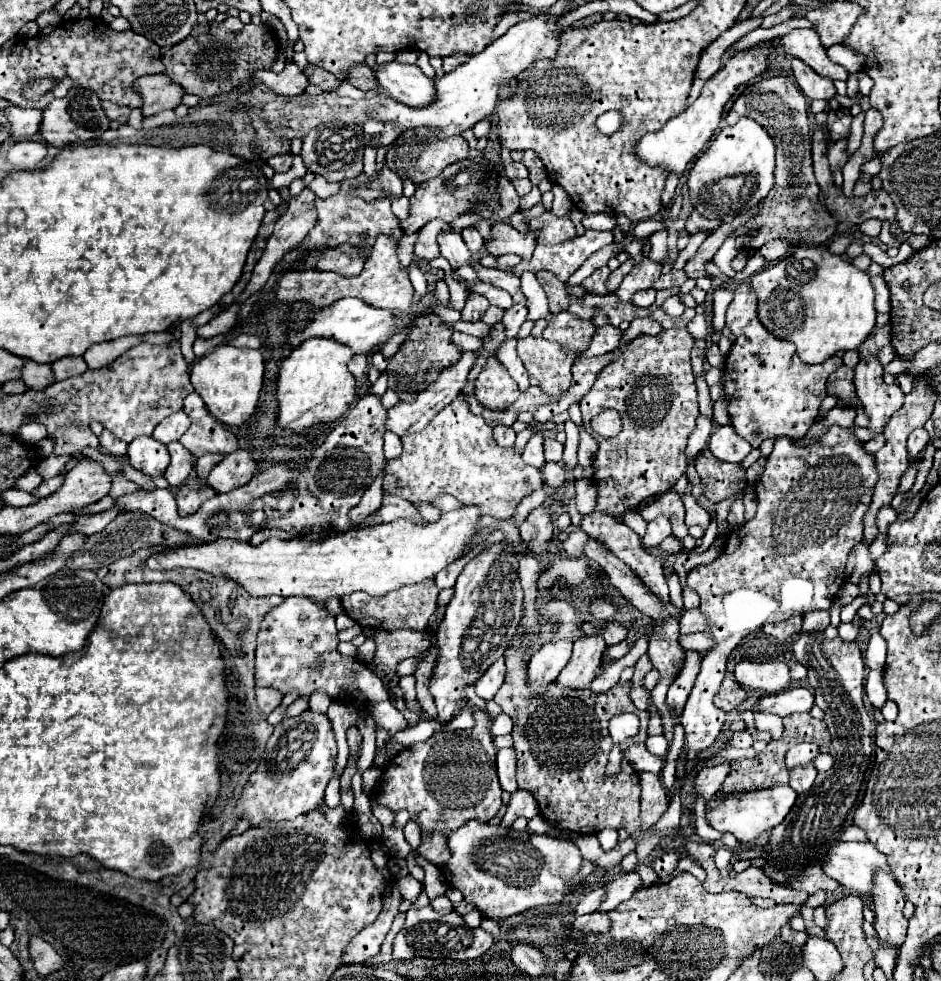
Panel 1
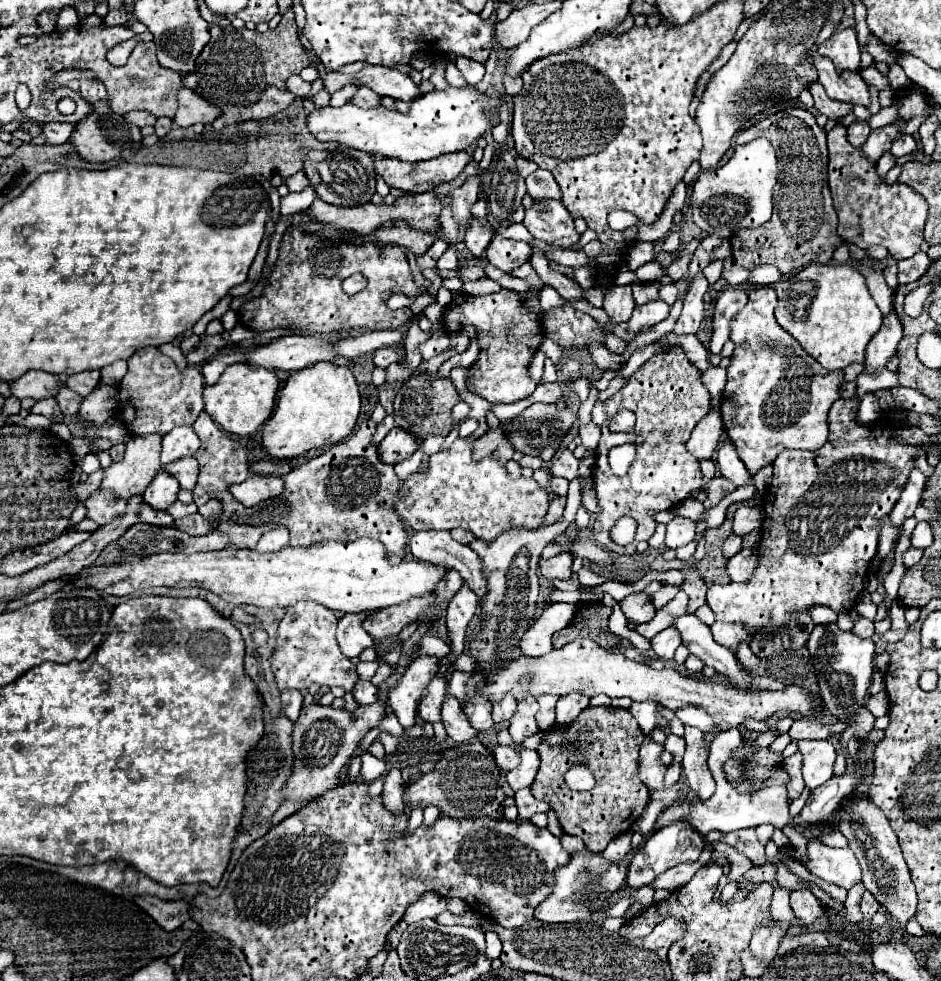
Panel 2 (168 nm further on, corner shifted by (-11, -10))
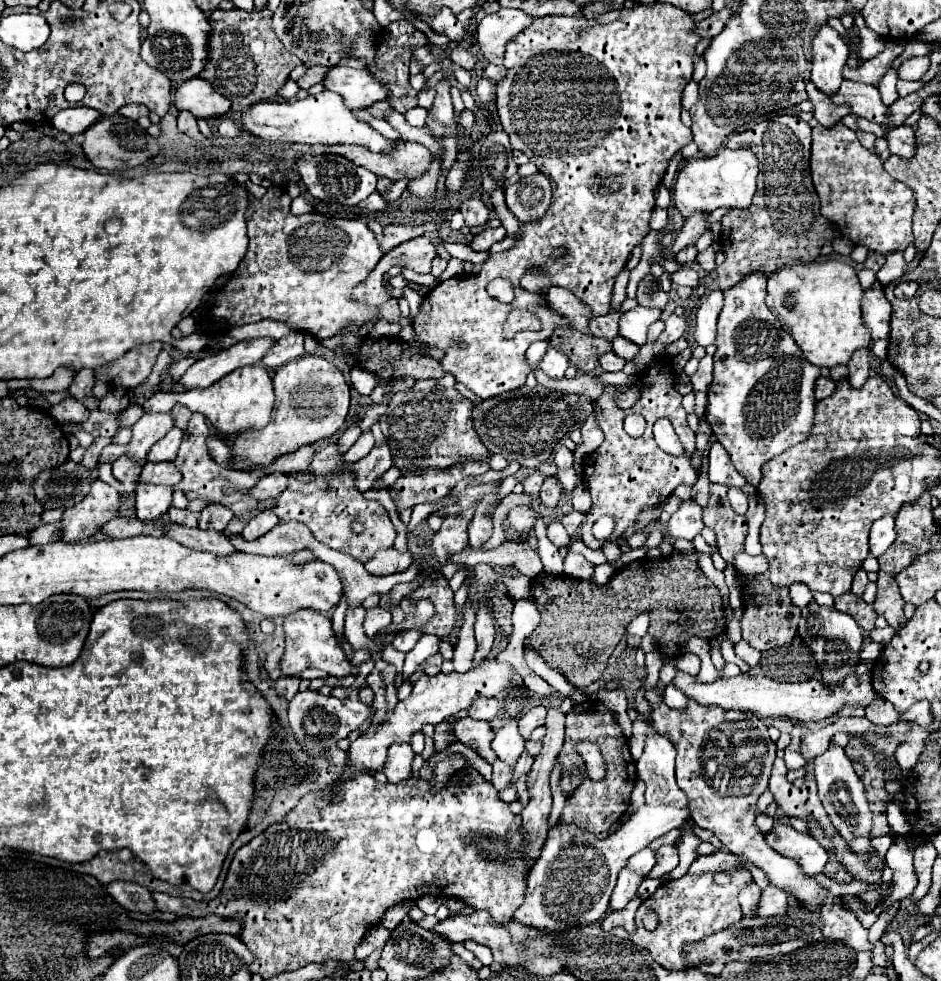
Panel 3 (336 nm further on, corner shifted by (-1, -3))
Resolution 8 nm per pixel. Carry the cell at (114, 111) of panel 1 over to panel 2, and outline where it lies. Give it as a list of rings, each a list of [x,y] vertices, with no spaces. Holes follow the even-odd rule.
[[[130,111],[130,113],[126,113],[126,115],[124,115],[124,119],[126,119],[128,123],[138,125],[138,127],[154,125],[157,120],[157,118],[151,113],[148,113],[148,111]]]

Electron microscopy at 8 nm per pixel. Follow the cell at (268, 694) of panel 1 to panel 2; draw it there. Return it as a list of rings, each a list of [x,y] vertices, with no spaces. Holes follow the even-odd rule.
[[[296,689],[284,691],[282,693],[282,711],[284,711],[284,715],[290,721],[296,721],[298,715],[300,715],[300,709],[302,709],[302,695],[300,695],[300,691],[296,691]]]

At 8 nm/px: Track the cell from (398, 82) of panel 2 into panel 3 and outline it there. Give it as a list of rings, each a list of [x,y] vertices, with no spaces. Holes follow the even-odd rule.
[[[334,66],[322,80],[324,88],[344,98],[344,104],[352,110],[368,108],[388,96],[386,88],[366,70],[354,70],[350,66]]]

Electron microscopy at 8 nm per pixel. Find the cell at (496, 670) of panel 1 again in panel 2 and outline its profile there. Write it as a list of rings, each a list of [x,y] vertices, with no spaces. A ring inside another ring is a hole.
[[[504,695],[502,701],[494,703],[494,709],[492,709],[492,719],[494,723],[502,723],[502,721],[508,721],[512,717],[512,713],[516,711],[516,699],[512,695]]]

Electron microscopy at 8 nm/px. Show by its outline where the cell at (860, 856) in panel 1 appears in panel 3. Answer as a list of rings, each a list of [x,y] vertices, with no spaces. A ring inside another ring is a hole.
[[[774,824],[772,832],[766,834],[766,842],[780,852],[784,858],[796,860],[808,876],[820,874],[828,862],[828,852],[810,834],[802,834],[788,824]]]

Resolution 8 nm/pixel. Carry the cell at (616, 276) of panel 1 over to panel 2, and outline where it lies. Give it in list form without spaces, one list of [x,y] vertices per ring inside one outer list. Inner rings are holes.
[[[624,285],[624,287],[610,287],[606,289],[606,299],[604,299],[604,311],[608,313],[610,317],[610,323],[622,323],[622,321],[628,321],[632,311],[634,311],[636,303],[634,303],[634,297],[632,297],[632,289],[630,285]]]

